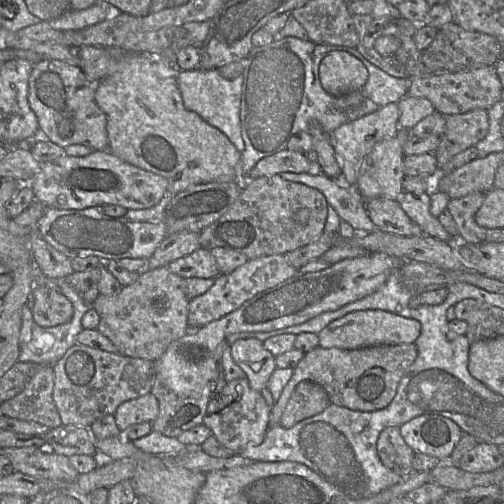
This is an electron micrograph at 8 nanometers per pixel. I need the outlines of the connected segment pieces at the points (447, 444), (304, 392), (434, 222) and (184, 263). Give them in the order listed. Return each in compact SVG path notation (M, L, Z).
M437 414L417 416L399 426L399 429L414 452L436 457L439 461L451 455L463 434L454 421Z
M301 381L294 389L279 425L291 428L295 424L323 412L330 404L326 391L317 383Z
M403 191L396 200L406 215L420 226L424 235L431 236L446 243L454 243L447 230L430 212L430 197L426 192L413 193Z
M199 247L191 254L179 258L168 265L171 272L185 278L213 278L220 275L216 259L211 252Z

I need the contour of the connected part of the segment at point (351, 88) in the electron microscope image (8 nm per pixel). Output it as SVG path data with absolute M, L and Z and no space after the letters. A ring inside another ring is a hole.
M331 51L321 61L319 79L323 89L334 97L361 90L368 79L363 62L346 51Z

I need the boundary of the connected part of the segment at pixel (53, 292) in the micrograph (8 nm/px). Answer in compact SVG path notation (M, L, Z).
M44 285L34 286L32 313L41 327L54 327L69 322L73 316L72 303L58 290Z

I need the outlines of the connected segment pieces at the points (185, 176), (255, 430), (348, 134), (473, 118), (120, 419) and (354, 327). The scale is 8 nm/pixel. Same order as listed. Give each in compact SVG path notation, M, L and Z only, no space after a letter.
M109 48L109 52L117 60L115 70L96 84L95 101L107 116L106 127L109 140L108 150L110 152L134 166L166 178L168 181L167 194L177 194L191 185L209 182L242 182L245 186L247 185L247 180L250 179L248 179L248 175L243 176L241 152L235 148L223 132L210 125L197 113L185 108L177 85L178 73L175 73L174 70L163 63L160 54L128 52L121 48Z
M238 379L227 382L222 391L210 400L202 423L211 430L212 435L223 447L236 455L240 455L246 446L261 444L269 428L271 407L268 406L261 393L253 390L249 382L247 383L247 390L244 390L240 399L233 400L234 388L240 384Z
M389 103L378 110L342 124L332 133L332 144L340 160L342 170L341 181L346 186L357 186L360 164L374 145L382 140L394 137L399 130L399 108L397 103Z
M474 109L463 114L445 115L445 120L446 126L441 136L441 142L434 152L438 165L438 175L440 168L448 163L452 157L471 146L475 146L487 135L489 130L489 118L485 109Z
M148 393L122 403L113 416L118 428L125 432L130 426L135 424L143 422L153 423L158 413L158 400L152 393Z
M367 309L349 312L330 322L318 335L322 348L358 349L376 345L397 345L415 343L421 331L421 324L415 319L405 318L381 309Z

